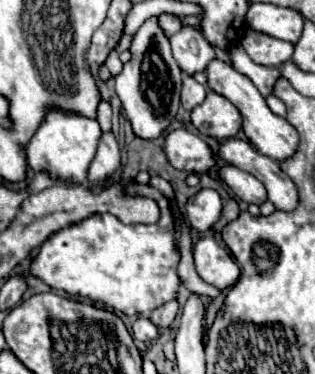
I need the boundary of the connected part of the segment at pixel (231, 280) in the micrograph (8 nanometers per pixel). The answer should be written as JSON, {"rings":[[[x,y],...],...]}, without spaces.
{"rings":[[[202,237],[194,245],[194,265],[198,275],[218,289],[232,287],[238,281],[240,269],[234,263],[232,255],[222,249],[212,237]]]}

